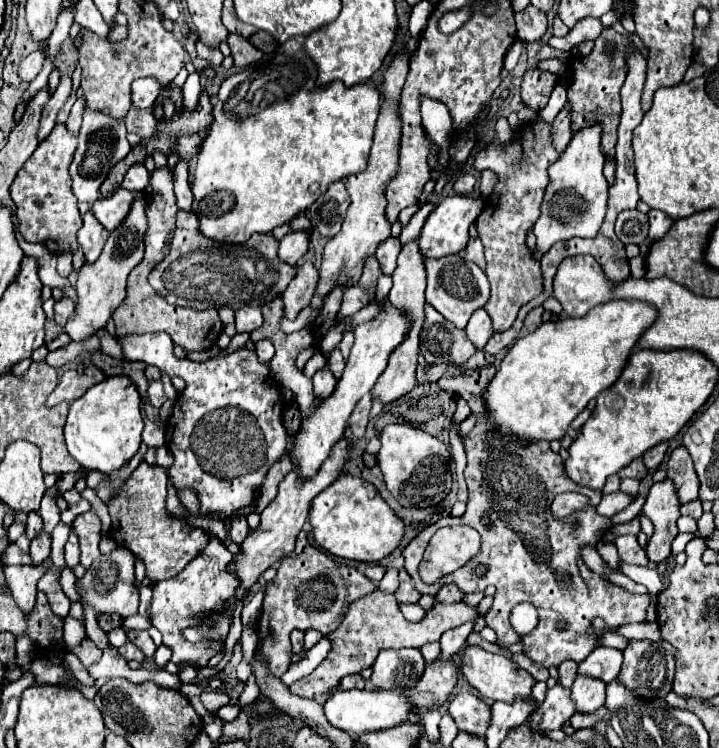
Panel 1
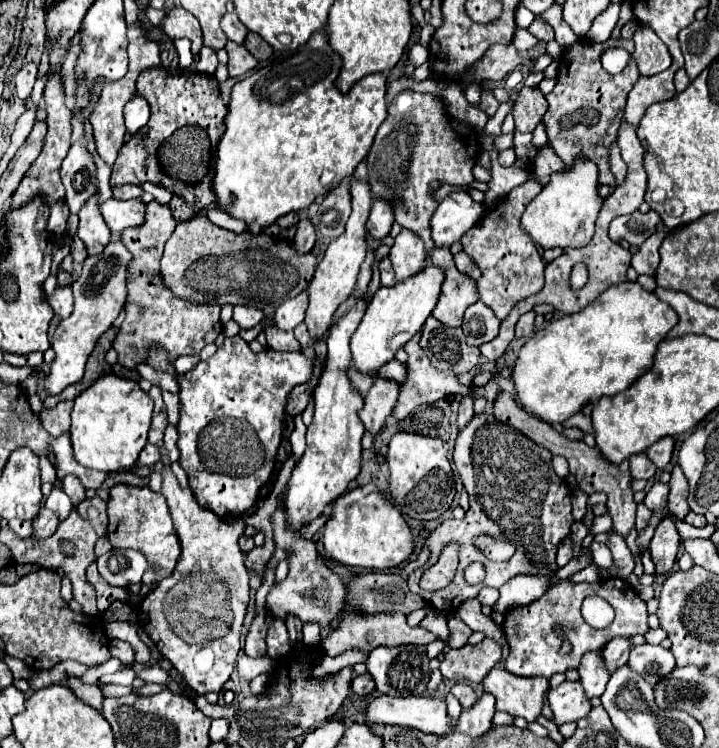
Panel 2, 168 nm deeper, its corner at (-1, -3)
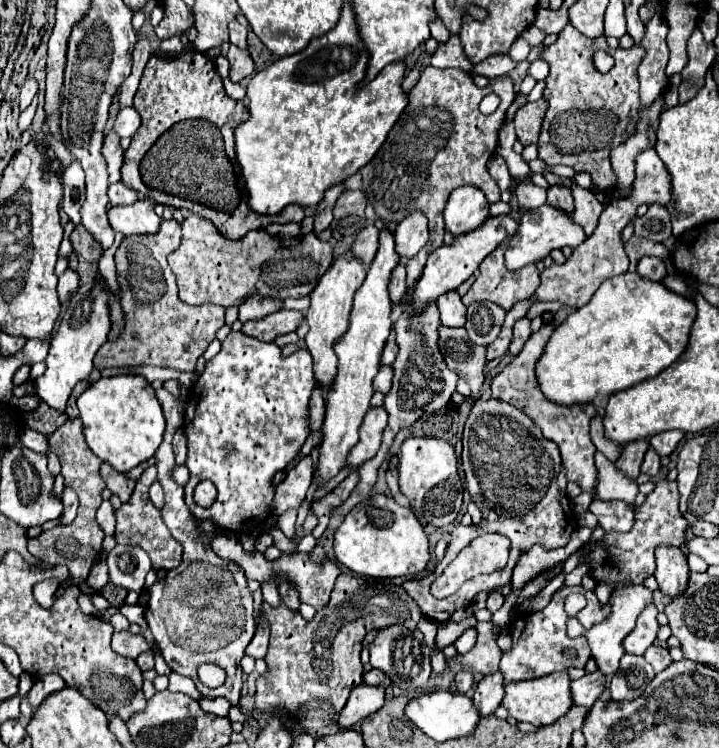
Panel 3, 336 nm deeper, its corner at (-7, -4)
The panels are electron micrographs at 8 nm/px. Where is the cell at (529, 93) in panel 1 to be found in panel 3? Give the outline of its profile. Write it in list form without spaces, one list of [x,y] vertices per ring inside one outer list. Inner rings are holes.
[[[539,99],[535,103],[527,103],[517,111],[515,129],[517,129],[517,139],[521,141],[523,147],[527,147],[531,143],[537,143],[545,111],[547,111],[545,99]]]

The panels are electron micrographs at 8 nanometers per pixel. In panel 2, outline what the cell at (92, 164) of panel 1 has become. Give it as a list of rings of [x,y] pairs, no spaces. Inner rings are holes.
[[[81,134],[61,166],[61,180],[67,190],[67,204],[77,214],[83,204],[97,194],[97,164],[95,156],[87,148],[87,136]]]

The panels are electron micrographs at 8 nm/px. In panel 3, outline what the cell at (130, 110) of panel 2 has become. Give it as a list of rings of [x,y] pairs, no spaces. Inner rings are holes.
[[[123,107],[115,119],[113,129],[117,131],[119,137],[131,137],[139,129],[139,125],[141,125],[139,113],[133,107]]]

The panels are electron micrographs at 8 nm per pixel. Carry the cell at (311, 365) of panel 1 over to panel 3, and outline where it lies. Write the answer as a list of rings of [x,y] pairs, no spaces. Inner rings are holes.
[[[229,333],[221,343],[221,351],[207,361],[205,371],[199,381],[191,387],[187,409],[185,409],[185,427],[187,437],[187,459],[185,467],[189,469],[189,483],[185,489],[185,503],[197,519],[209,519],[215,527],[223,531],[241,533],[255,523],[261,523],[271,513],[271,503],[275,495],[273,477],[283,471],[301,451],[309,435],[309,399],[315,387],[311,355],[307,349],[299,349],[291,355],[283,355],[275,343],[261,343],[243,333]],[[197,481],[213,481],[217,487],[217,499],[209,509],[197,507],[193,501],[193,489]]]

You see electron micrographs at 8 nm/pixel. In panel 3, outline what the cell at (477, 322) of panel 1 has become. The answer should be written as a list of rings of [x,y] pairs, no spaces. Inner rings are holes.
[[[473,301],[467,307],[465,329],[475,345],[489,345],[497,339],[507,311],[491,301]]]

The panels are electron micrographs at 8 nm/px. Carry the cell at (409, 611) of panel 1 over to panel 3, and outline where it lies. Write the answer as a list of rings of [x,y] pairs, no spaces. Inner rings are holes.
[[[467,629],[467,631],[465,631],[453,645],[457,647],[459,653],[467,653],[467,651],[473,649],[475,641],[477,641],[477,631],[475,631],[475,629]]]

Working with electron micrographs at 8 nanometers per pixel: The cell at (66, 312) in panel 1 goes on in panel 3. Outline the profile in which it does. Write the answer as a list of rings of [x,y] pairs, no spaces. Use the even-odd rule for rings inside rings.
[[[67,267],[65,273],[59,275],[59,285],[57,285],[57,293],[59,293],[61,303],[67,303],[69,297],[77,291],[77,287],[79,287],[79,273]]]

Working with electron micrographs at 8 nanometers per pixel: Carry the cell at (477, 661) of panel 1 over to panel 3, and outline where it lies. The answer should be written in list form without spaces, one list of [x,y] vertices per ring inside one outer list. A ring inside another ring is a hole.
[[[557,671],[551,675],[545,675],[541,679],[531,679],[531,681],[517,681],[517,683],[507,683],[505,685],[505,699],[503,705],[507,707],[509,715],[515,717],[517,721],[527,721],[533,723],[535,727],[541,725],[551,725],[555,723],[565,711],[573,707],[571,701],[571,677],[567,671]]]

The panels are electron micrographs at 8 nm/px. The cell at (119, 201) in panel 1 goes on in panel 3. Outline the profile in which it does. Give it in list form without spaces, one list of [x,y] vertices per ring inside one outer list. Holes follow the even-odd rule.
[[[139,199],[131,205],[111,207],[109,223],[113,231],[123,235],[145,235],[159,231],[161,217],[155,213],[155,203],[151,199]]]

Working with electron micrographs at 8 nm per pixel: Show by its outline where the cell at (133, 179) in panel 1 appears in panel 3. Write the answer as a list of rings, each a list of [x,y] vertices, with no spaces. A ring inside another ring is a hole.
[[[121,181],[115,185],[109,185],[109,203],[111,205],[129,205],[139,199],[137,191],[125,187]]]

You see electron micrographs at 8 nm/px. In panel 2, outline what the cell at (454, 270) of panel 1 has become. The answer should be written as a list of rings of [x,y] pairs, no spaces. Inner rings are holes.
[[[435,248],[431,252],[431,264],[445,270],[445,280],[441,286],[439,302],[433,308],[433,316],[447,326],[461,326],[465,310],[479,300],[477,282],[459,272],[449,248]]]

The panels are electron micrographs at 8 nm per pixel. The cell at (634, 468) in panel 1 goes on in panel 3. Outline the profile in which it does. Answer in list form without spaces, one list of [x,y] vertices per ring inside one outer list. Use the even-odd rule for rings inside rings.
[[[649,447],[649,449],[647,449],[647,453],[645,453],[645,461],[643,461],[643,465],[641,465],[641,471],[653,477],[653,475],[657,475],[657,473],[659,473],[659,469],[661,469],[659,455]]]

